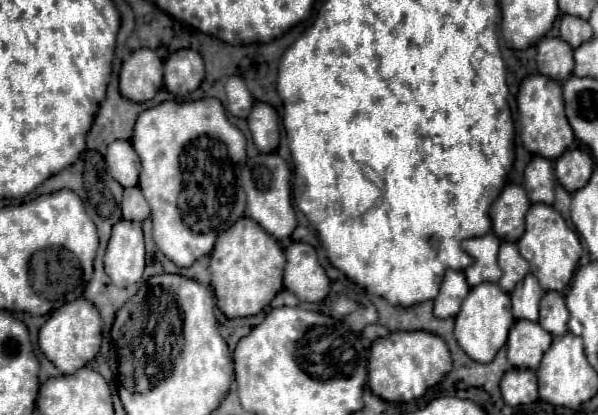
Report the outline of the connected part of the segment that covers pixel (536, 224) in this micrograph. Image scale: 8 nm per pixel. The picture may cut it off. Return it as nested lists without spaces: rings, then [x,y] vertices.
[[[532,204],[526,214],[526,230],[518,240],[520,254],[530,262],[534,276],[538,278],[542,290],[556,290],[564,292],[570,284],[576,264],[582,256],[582,246],[578,234],[564,222],[560,212],[554,206],[540,206]]]

